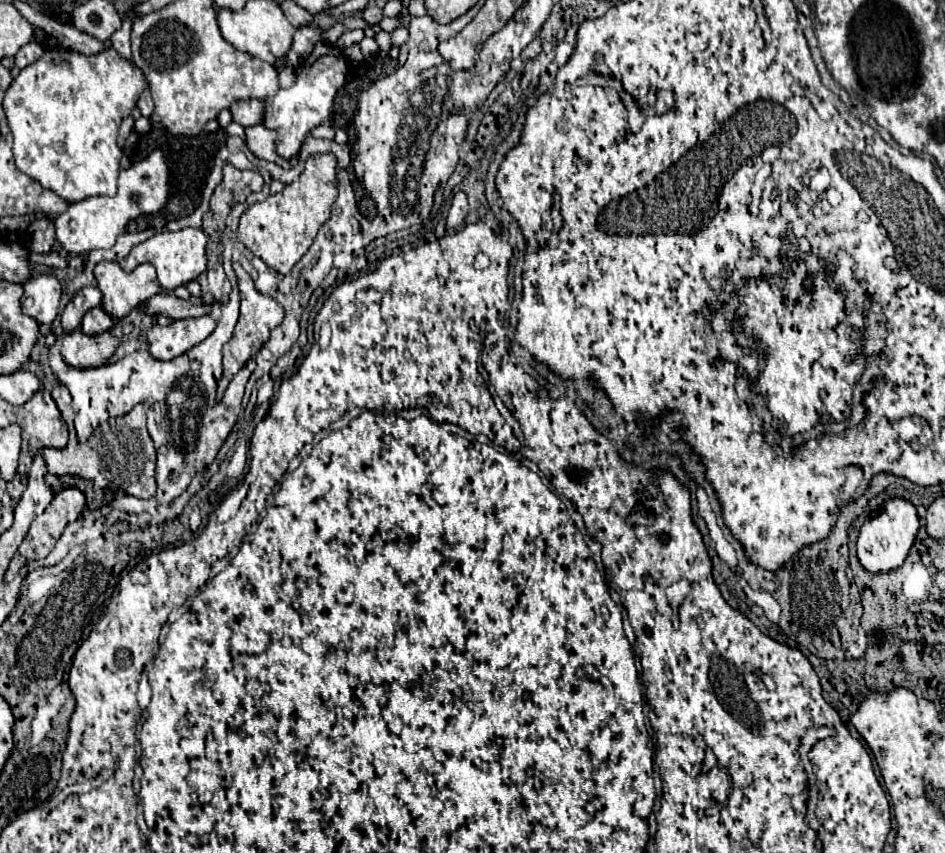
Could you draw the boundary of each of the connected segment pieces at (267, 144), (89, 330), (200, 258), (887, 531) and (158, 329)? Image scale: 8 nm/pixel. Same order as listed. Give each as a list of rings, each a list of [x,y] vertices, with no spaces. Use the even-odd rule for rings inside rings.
[[[255,124],[245,128],[245,134],[247,134],[247,146],[257,158],[269,162],[281,160],[275,152],[275,130],[267,130],[267,126],[263,124]]]
[[[97,306],[95,310],[89,310],[85,316],[83,316],[83,326],[81,330],[91,336],[91,334],[101,334],[101,332],[107,332],[111,330],[113,326],[113,318],[101,308]]]
[[[183,228],[177,232],[161,232],[143,244],[137,244],[125,260],[121,260],[123,268],[133,268],[137,264],[149,262],[157,270],[157,280],[163,290],[175,290],[177,286],[183,286],[191,280],[195,280],[207,266],[207,256],[205,256],[205,244],[207,244],[207,234],[201,228]]]
[[[901,498],[887,500],[883,504],[881,514],[869,518],[861,526],[859,540],[857,540],[857,558],[859,558],[861,566],[871,574],[885,574],[885,572],[899,568],[905,562],[905,558],[915,542],[917,530],[919,530],[919,516],[917,516],[915,506]]]
[[[199,316],[199,318],[183,318],[173,320],[169,326],[153,324],[147,332],[149,352],[159,360],[173,360],[199,342],[203,342],[217,326],[213,316]]]

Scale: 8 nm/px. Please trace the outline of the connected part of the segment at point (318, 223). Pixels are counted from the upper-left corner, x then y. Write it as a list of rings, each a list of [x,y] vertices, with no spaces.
[[[323,154],[311,156],[307,162],[305,172],[295,182],[287,184],[281,194],[273,194],[249,206],[239,220],[239,240],[279,274],[289,274],[303,258],[319,228],[331,218],[331,204],[337,198],[337,158],[333,154]]]

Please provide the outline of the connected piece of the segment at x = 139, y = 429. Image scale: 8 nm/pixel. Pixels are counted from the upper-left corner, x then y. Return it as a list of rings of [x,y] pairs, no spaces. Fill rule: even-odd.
[[[137,404],[129,414],[111,418],[103,424],[101,434],[97,432],[89,444],[69,442],[63,450],[43,450],[47,470],[55,476],[81,476],[91,480],[97,488],[119,490],[135,498],[149,500],[155,496],[155,448],[147,432],[147,404]]]

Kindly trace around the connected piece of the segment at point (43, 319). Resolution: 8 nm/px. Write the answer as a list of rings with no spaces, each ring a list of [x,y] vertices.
[[[37,276],[23,284],[25,292],[21,298],[23,312],[35,318],[39,324],[51,324],[59,314],[61,284],[55,276]]]

